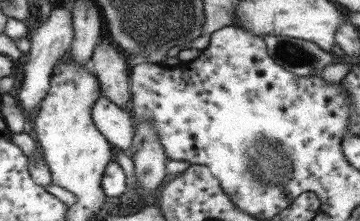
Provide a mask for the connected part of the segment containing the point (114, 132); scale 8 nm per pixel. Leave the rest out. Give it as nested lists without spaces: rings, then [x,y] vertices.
[[[100,96],[92,106],[91,117],[96,129],[114,148],[129,153],[129,148],[134,143],[134,134],[136,134],[130,106],[120,108],[108,98]]]

